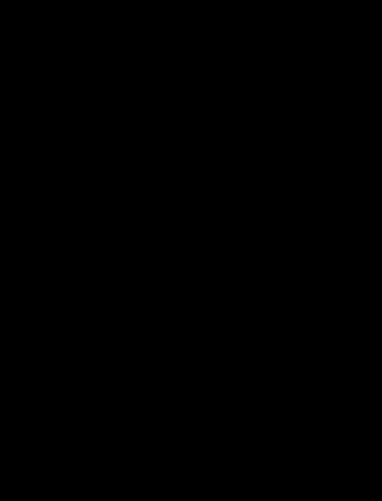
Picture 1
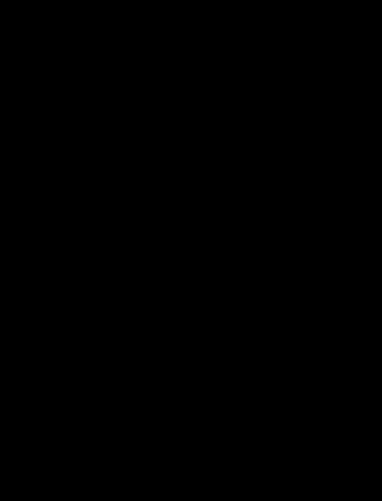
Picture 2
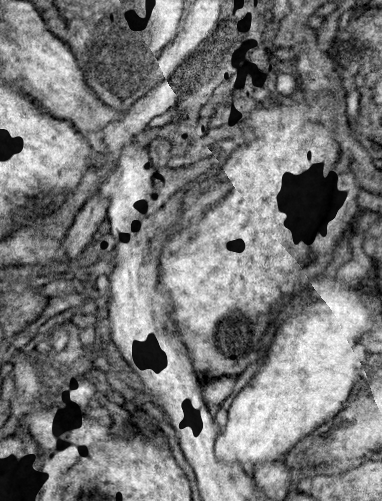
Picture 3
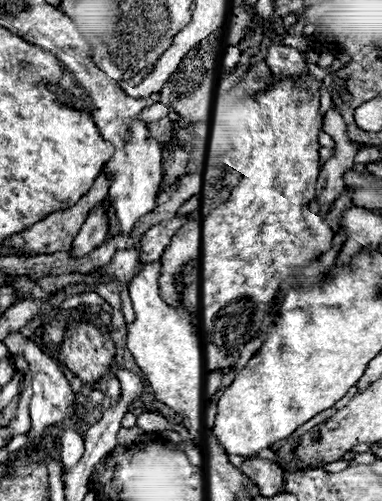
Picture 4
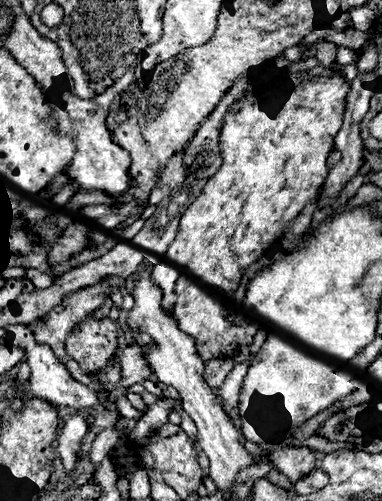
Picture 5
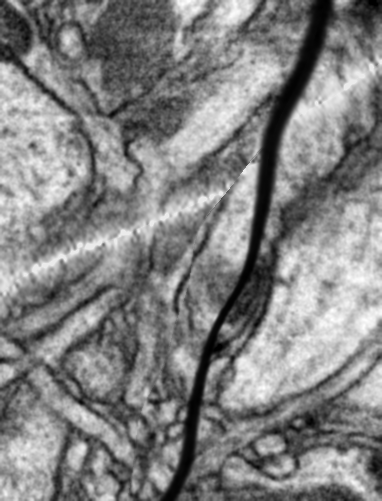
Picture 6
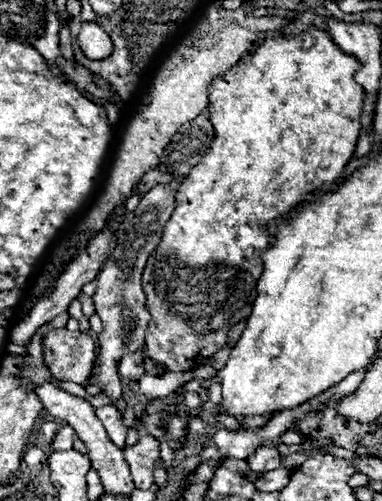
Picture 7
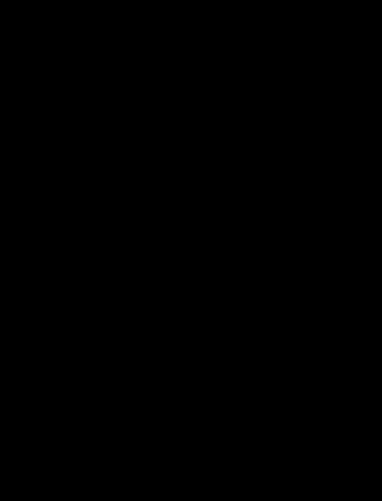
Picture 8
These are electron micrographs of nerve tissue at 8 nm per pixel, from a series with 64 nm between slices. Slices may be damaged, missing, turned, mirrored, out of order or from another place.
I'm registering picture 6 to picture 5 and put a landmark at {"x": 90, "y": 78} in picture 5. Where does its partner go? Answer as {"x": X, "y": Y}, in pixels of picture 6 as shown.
{"x": 110, "y": 96}

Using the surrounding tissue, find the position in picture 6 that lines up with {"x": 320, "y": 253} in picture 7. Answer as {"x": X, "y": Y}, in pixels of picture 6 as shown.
{"x": 328, "y": 238}

